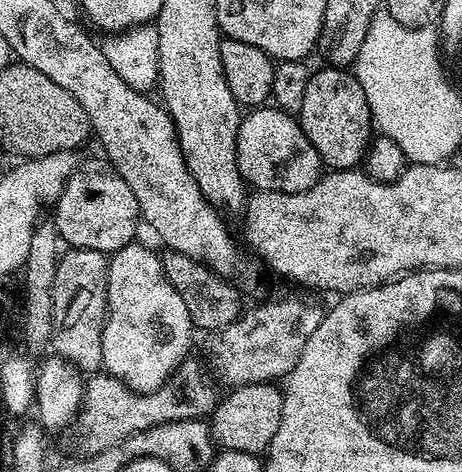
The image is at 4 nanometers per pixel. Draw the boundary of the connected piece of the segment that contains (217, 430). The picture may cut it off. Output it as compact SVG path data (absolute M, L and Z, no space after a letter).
M257 383L235 387L229 394L227 399L225 396L214 408L213 416L209 420L210 433L215 444L228 451L243 451L253 455L265 452L272 437L276 437L276 429L280 429L283 388L274 383Z

